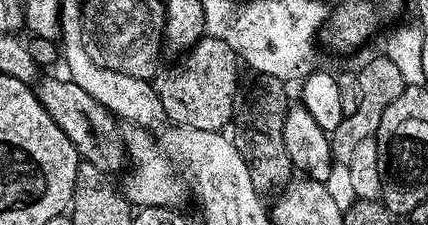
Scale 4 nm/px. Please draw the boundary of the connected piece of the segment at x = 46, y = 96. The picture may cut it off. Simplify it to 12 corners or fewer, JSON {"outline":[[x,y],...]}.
{"outline":[[69,77],[41,105],[84,160],[122,172],[120,120]]}

